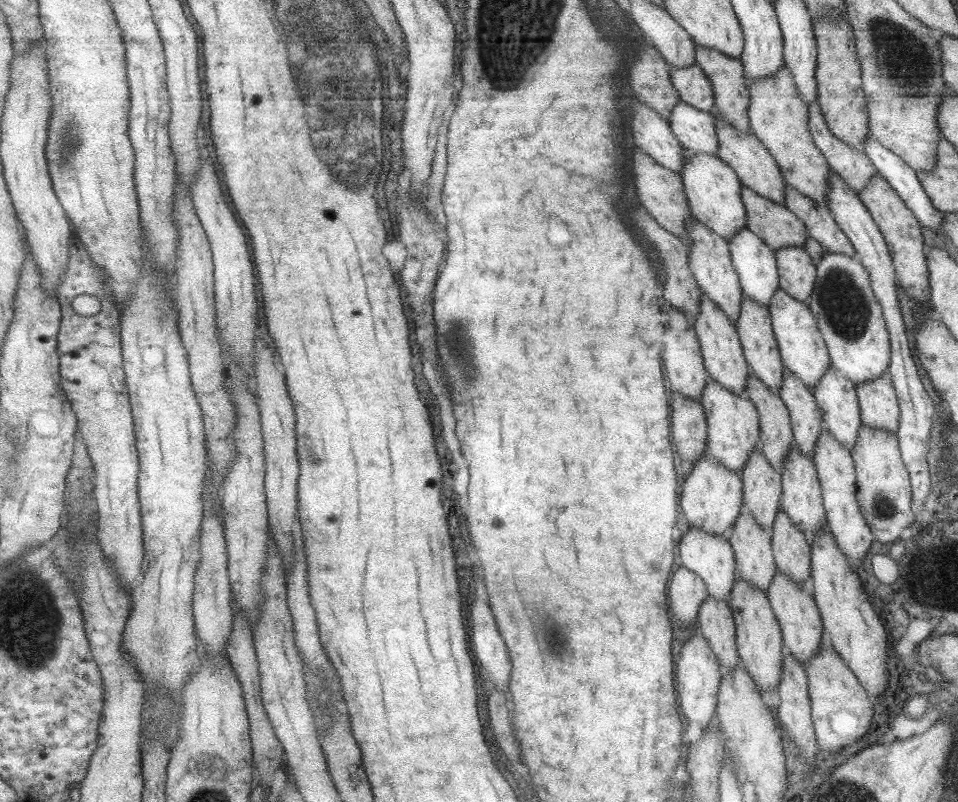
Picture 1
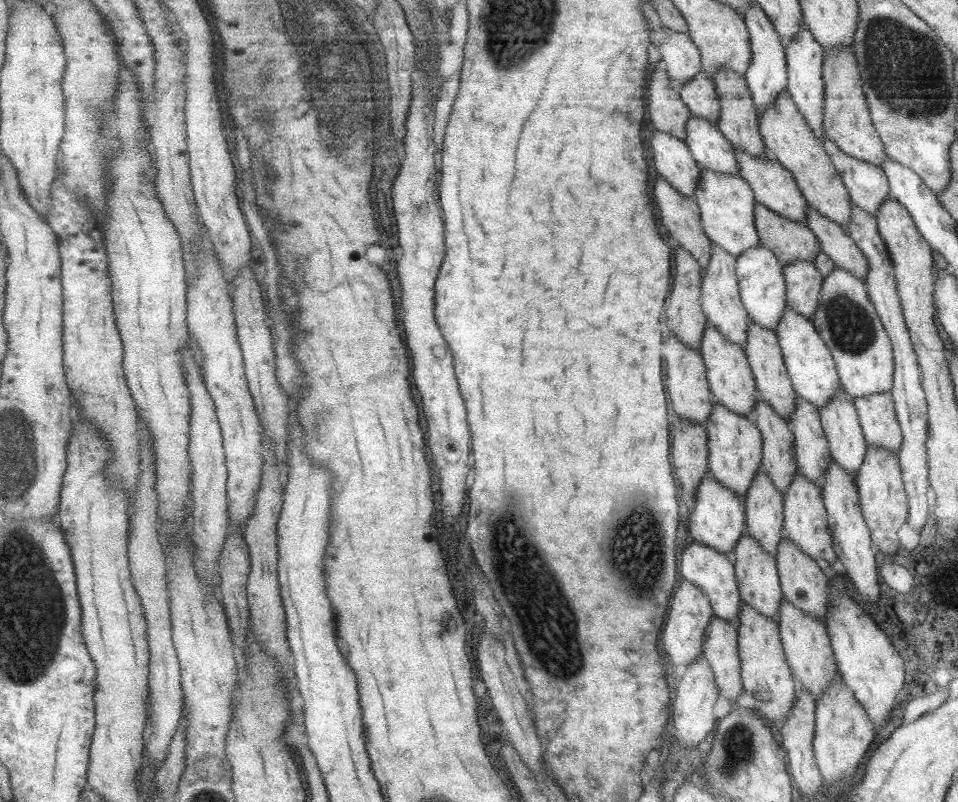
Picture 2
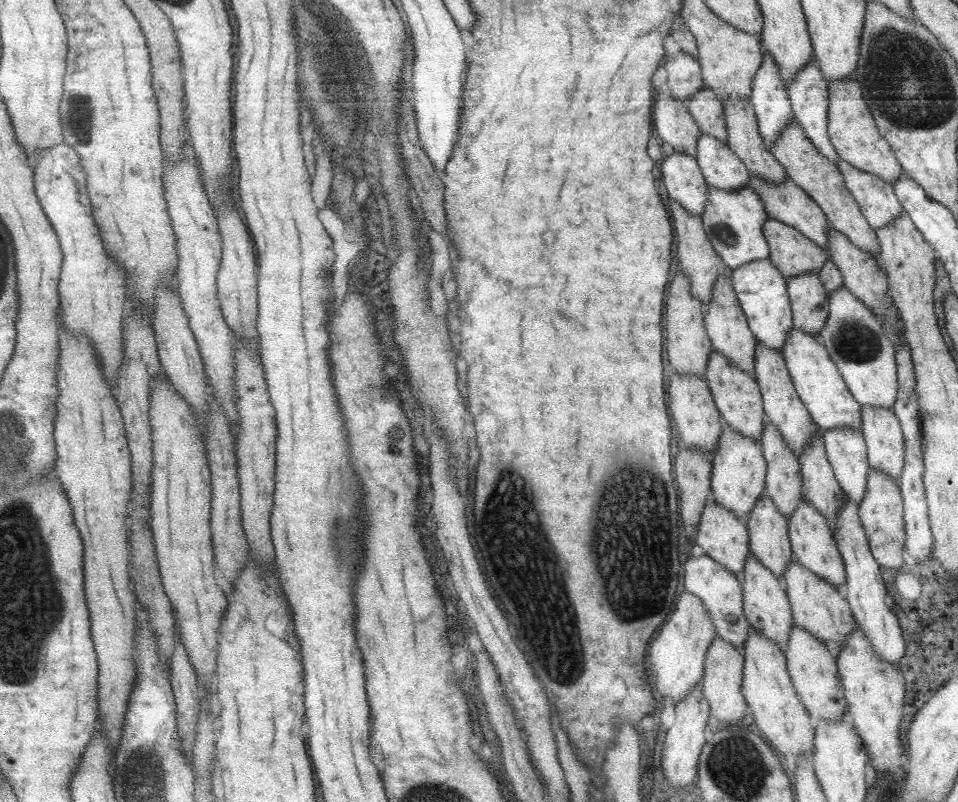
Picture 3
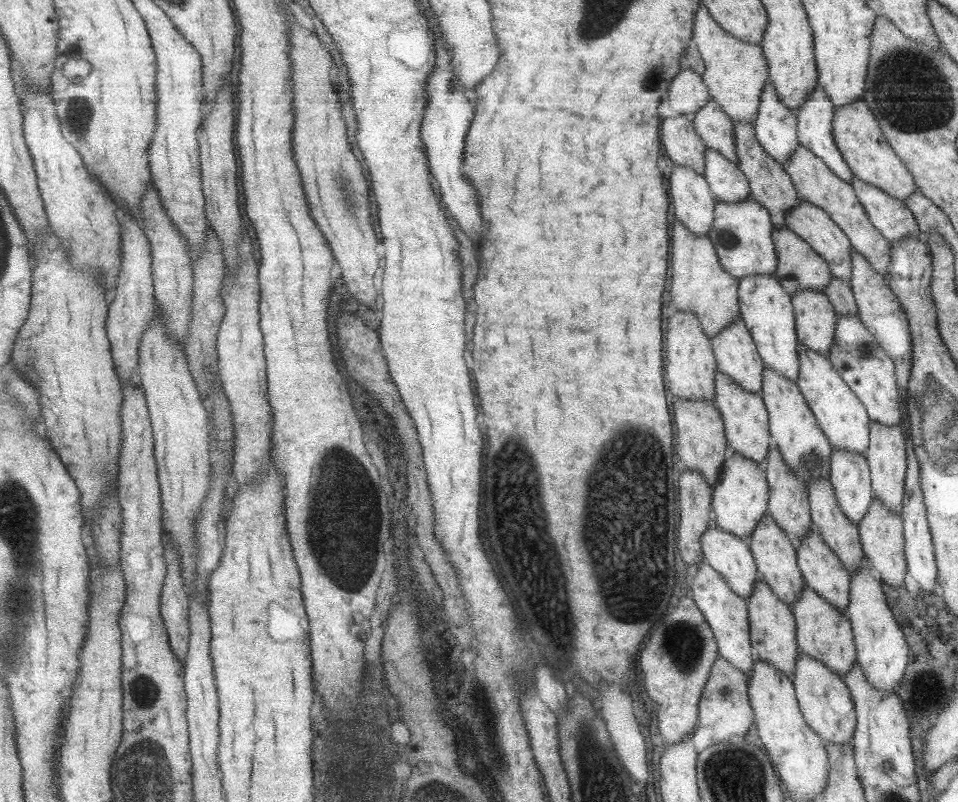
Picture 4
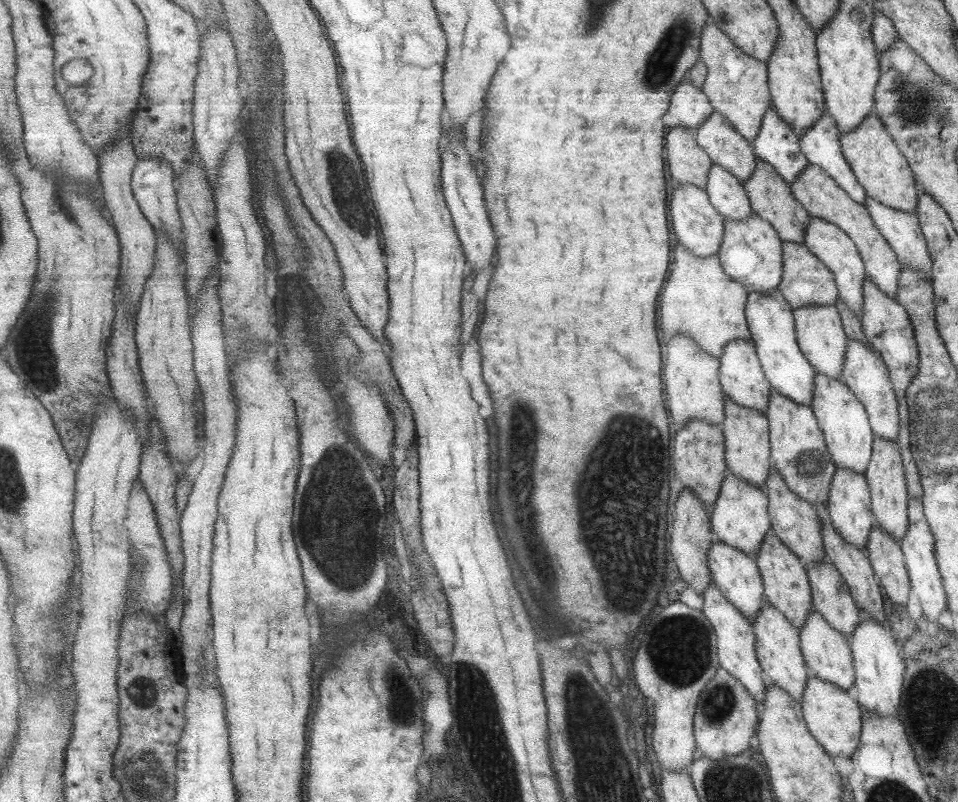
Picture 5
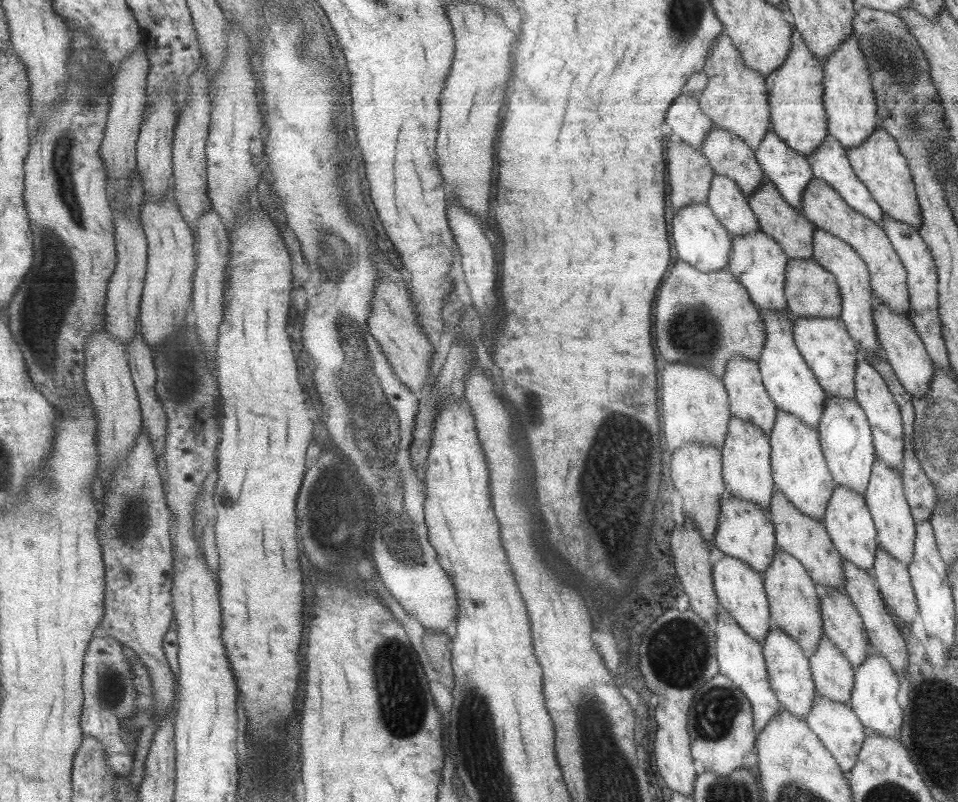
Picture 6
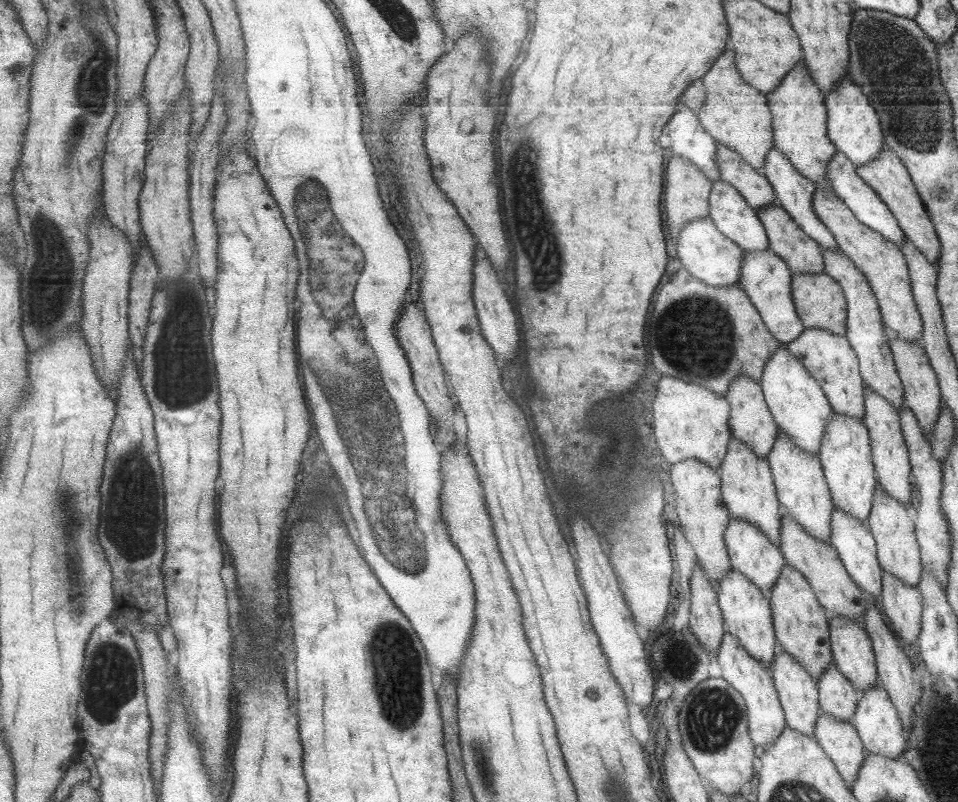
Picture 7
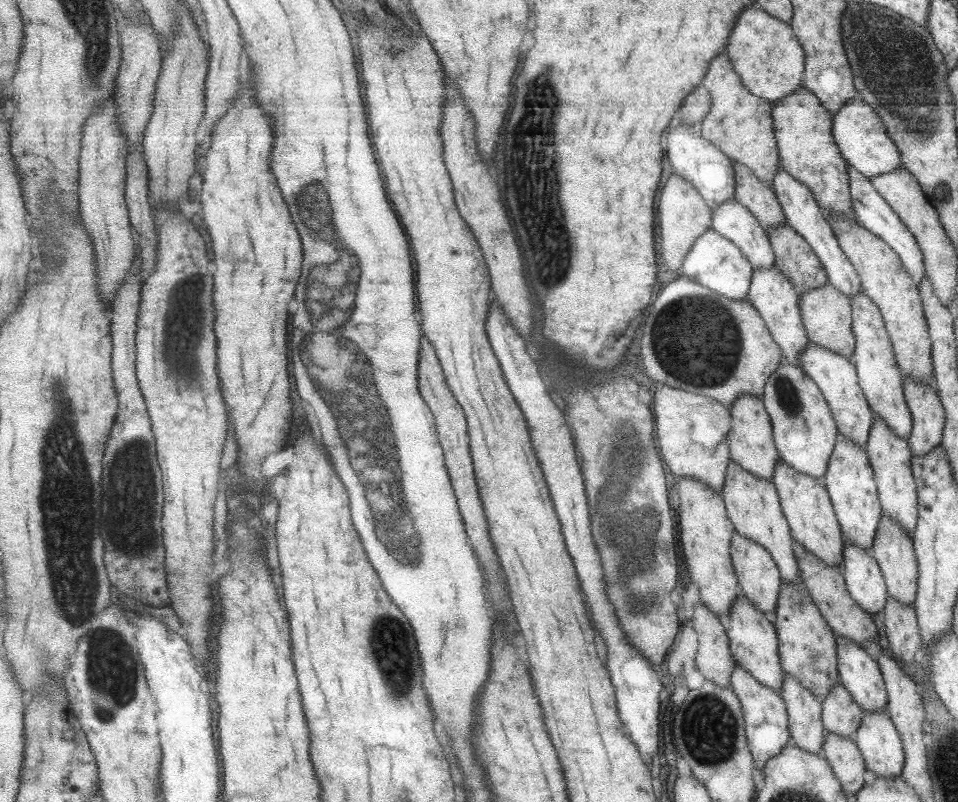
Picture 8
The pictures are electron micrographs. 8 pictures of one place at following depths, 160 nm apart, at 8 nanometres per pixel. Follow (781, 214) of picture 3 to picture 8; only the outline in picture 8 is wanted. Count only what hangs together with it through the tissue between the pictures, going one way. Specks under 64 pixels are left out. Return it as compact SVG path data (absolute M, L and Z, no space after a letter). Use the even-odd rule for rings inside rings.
M862 290L850 298L850 309L850 327L854 336L851 360L856 368L858 385L871 412L882 418L881 422L885 424L885 428L889 428L898 437L907 438L912 429L912 418L904 399L901 370L896 363L880 310Z

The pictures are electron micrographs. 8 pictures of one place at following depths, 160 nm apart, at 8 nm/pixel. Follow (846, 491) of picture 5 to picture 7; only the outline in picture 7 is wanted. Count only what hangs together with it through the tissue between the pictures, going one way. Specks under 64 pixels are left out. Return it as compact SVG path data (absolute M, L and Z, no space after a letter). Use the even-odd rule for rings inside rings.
M834 506L830 514L830 539L828 543L836 550L839 560L843 563L851 580L862 592L878 603L881 592L882 568L876 557L875 541L867 522L862 523L858 518L852 517L849 513Z

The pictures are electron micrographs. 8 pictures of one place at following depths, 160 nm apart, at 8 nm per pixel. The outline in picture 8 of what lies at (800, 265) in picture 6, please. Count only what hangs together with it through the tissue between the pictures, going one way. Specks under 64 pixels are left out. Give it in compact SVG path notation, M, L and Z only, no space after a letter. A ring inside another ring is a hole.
M827 283L821 288L813 288L798 295L798 307L808 340L851 360L854 336L850 327L852 321L850 298Z

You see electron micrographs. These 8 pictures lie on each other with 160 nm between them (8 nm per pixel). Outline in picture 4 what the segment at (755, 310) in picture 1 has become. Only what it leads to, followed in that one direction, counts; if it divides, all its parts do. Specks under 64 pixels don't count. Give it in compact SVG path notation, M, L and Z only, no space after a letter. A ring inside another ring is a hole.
M764 366L759 395L768 414L768 433L771 443L777 447L785 464L798 476L798 480L806 486L809 481L828 478L832 446L817 426L814 414L807 406L796 383Z

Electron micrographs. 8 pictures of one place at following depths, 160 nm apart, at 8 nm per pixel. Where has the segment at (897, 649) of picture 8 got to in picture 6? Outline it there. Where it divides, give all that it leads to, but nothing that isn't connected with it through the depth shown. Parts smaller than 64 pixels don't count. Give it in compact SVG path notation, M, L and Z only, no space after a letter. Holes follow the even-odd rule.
M877 546L871 575L882 601L893 609L901 622L909 626L918 608L906 566Z

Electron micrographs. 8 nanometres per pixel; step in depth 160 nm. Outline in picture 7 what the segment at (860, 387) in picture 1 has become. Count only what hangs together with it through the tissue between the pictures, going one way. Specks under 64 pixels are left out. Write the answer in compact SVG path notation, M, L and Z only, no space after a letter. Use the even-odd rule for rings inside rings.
M877 484L875 485L871 510L866 522L875 541L879 566L883 571L901 579L902 583L915 588L922 573L922 564L920 563L920 548L914 533L914 522L909 519L906 507L902 502L890 497L882 489L882 486Z

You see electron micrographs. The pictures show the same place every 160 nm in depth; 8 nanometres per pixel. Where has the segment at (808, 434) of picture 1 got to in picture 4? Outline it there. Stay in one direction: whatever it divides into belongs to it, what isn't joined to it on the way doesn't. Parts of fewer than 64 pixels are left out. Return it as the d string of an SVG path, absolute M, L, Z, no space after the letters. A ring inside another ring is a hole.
M827 477L809 481L806 484L806 489L808 490L810 521L813 528L821 535L822 541L831 549L831 552L841 561L842 566L851 574L858 569L856 566L863 556L858 525L847 520L845 514L842 513L834 495L833 487Z

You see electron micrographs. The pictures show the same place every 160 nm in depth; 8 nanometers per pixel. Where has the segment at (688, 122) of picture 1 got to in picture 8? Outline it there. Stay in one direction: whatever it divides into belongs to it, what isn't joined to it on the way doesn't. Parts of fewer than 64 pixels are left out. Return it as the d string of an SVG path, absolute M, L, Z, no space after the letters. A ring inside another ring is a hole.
M734 198L727 199L711 214L710 228L730 240L752 267L769 268L774 254L764 228Z

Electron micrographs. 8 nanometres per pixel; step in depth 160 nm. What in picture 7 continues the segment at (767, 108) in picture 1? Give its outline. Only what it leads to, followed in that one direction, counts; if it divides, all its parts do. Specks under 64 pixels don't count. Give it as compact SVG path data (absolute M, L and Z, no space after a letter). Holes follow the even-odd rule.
M816 188L812 194L814 214L833 235L836 247L863 273L874 294L885 330L901 340L918 341L921 338L922 320L914 303L908 268L898 246L881 234L861 224L845 207L845 203L828 188Z

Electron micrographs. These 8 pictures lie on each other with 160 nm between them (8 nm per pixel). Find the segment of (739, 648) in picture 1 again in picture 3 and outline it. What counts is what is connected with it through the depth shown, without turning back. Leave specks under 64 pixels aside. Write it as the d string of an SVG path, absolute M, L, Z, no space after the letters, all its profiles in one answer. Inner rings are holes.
M750 630L740 651L744 659L741 693L751 709L760 734L773 746L771 748L785 756L789 765L794 765L801 755L811 756L814 721L795 694L782 650L761 634L757 634L757 631Z

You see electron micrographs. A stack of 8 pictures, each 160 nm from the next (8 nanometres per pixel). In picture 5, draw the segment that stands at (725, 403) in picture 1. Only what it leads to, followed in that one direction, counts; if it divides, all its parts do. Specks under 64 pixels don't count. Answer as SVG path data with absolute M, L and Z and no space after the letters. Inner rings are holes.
M726 472L717 498L709 510L708 519L714 541L732 546L746 555L755 556L760 548L766 530L770 527L768 515L768 498L763 487L750 485L742 481L741 477Z

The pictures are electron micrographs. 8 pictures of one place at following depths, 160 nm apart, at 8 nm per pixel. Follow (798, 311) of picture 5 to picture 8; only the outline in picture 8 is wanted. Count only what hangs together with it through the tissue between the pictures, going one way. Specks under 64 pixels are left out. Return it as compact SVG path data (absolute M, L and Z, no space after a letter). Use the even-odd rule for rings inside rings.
M809 340L796 360L801 370L818 386L825 402L829 405L838 434L846 436L854 442L854 445L864 448L869 429L873 426L873 412L858 385L853 361Z

